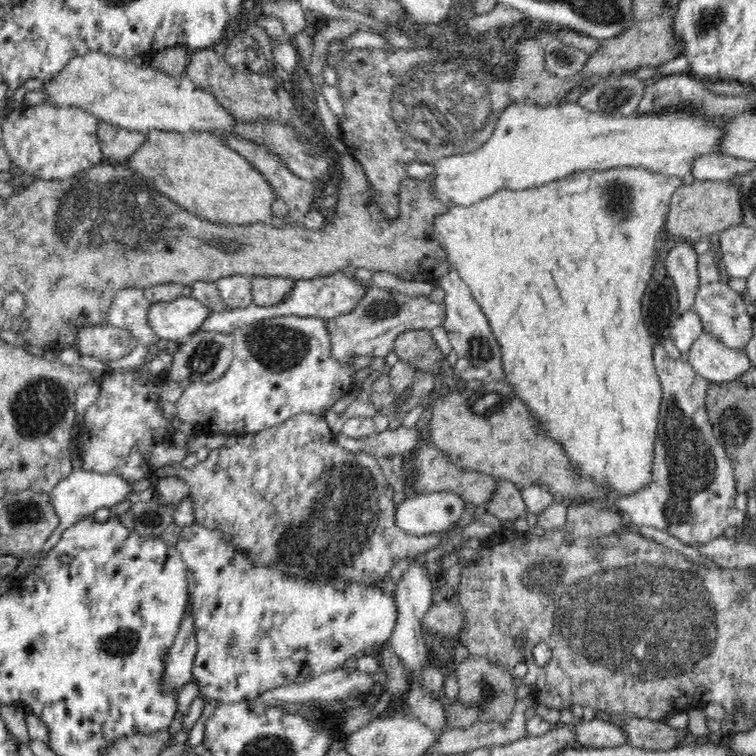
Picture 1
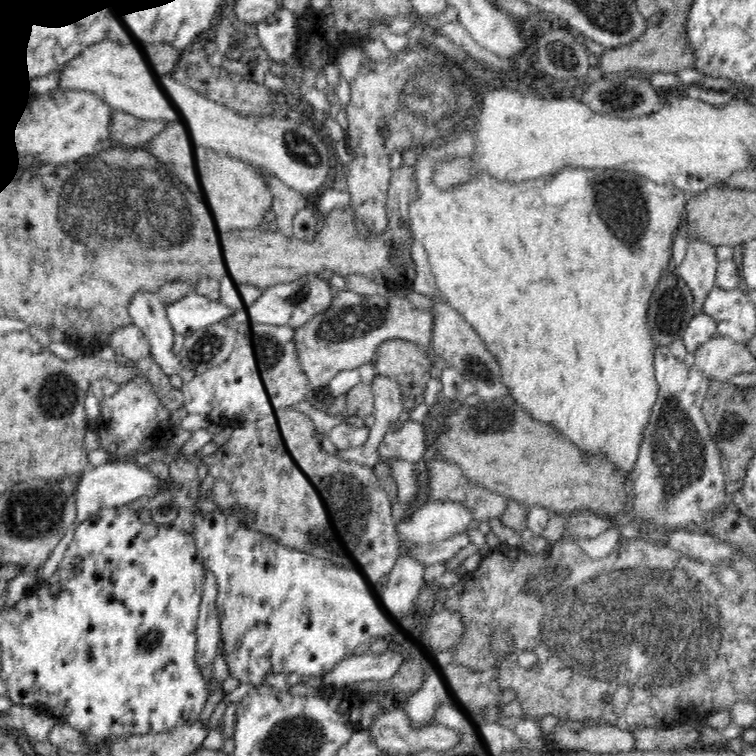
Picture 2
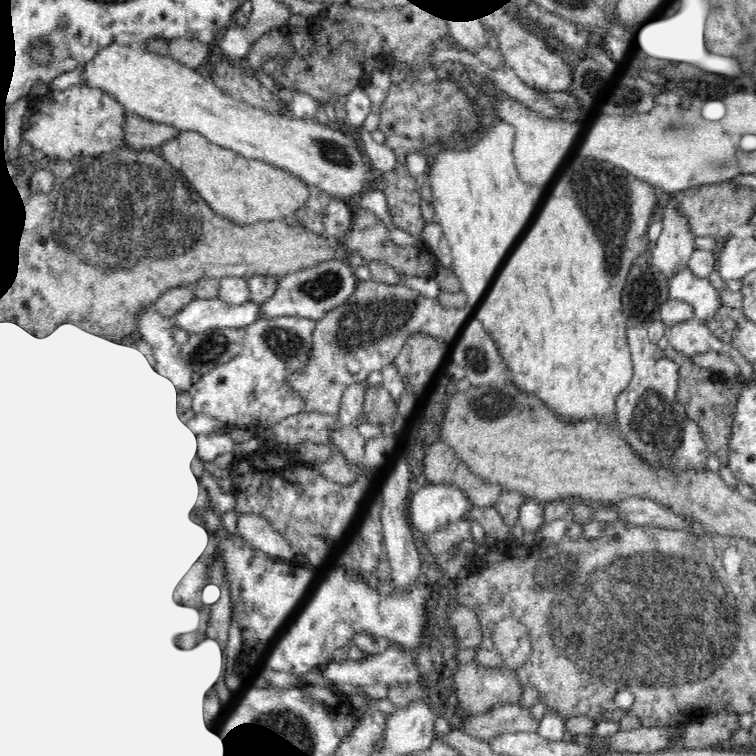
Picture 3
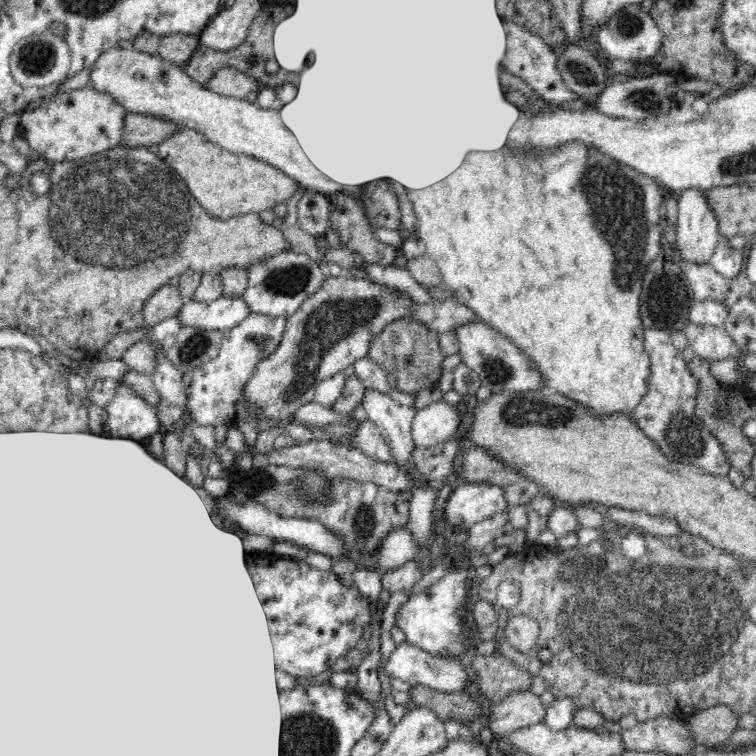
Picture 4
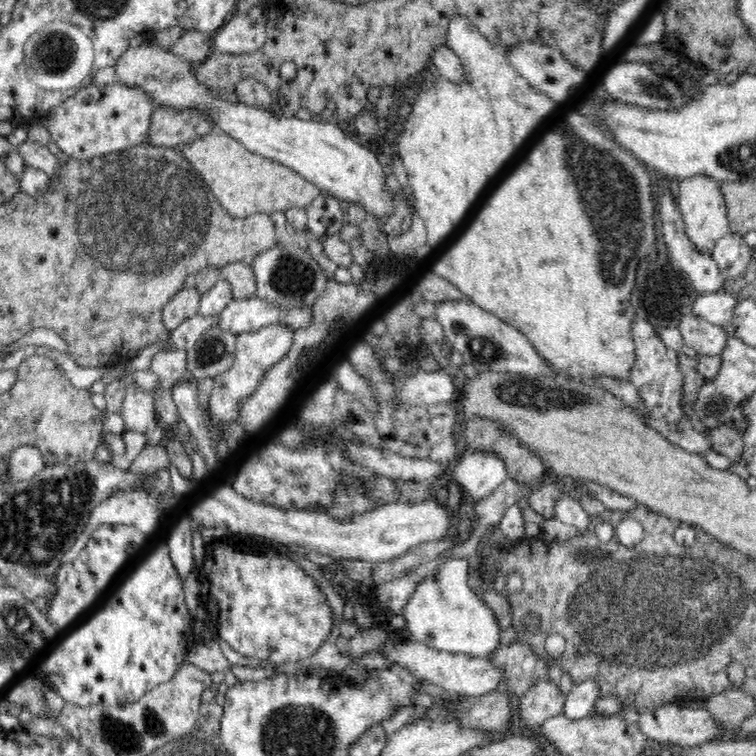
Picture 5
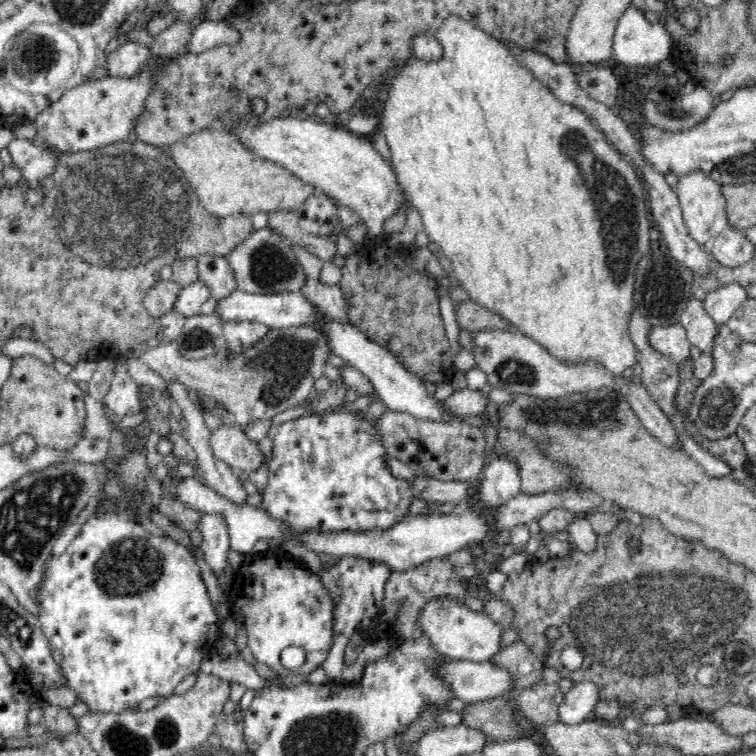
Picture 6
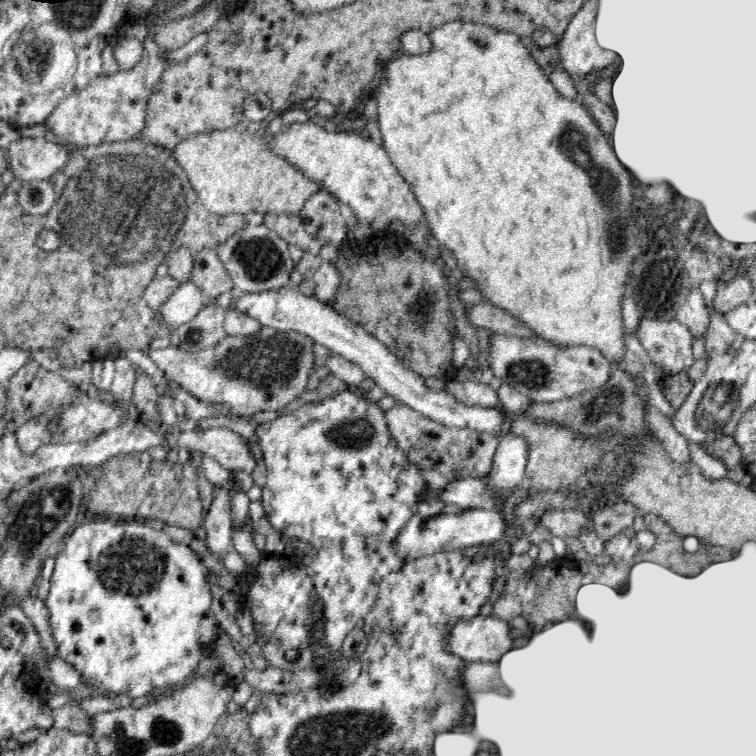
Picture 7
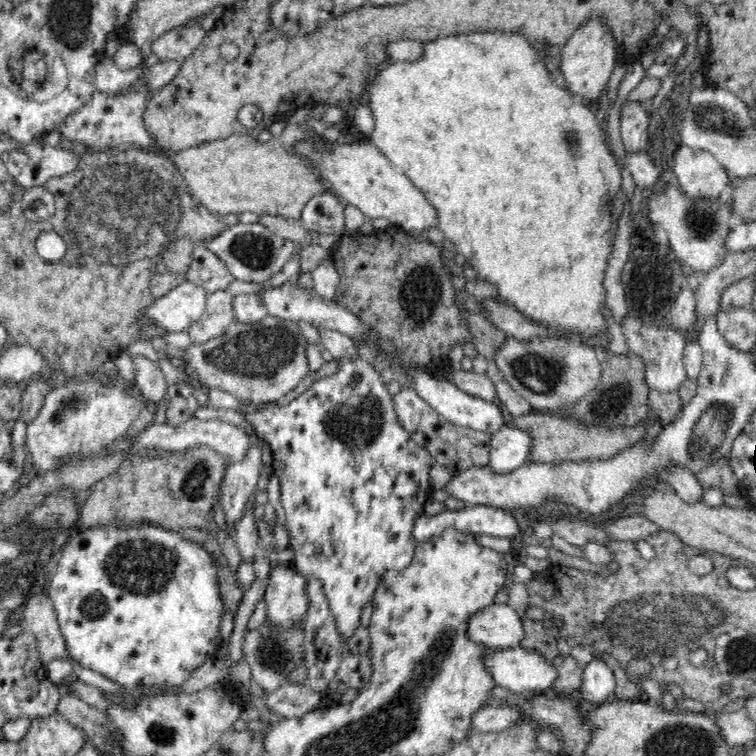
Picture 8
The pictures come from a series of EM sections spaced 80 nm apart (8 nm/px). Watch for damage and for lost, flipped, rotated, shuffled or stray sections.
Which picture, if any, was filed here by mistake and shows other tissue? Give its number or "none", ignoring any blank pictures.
none

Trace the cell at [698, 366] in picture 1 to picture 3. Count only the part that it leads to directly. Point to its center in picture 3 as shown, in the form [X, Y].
[691, 338]

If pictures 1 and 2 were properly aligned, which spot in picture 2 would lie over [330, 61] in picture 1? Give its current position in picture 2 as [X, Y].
[335, 58]

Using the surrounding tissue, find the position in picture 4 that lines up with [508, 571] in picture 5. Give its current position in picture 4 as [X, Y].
[504, 583]

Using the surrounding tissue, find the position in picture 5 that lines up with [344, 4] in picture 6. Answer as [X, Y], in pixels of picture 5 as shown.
[356, 10]

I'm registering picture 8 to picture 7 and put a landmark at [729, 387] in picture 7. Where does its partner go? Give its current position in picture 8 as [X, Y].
[725, 409]

